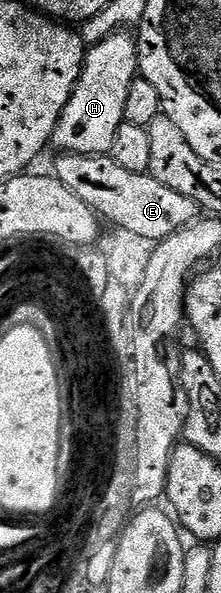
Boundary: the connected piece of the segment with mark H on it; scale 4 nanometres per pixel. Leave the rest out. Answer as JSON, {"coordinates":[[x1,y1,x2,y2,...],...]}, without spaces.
{"coordinates":[[121,31,91,46,84,54,84,66,78,83,52,132,51,148,61,154,77,153,91,157,111,154,114,135,125,120,126,98,130,83,138,75,140,64,136,58,136,38]]}

